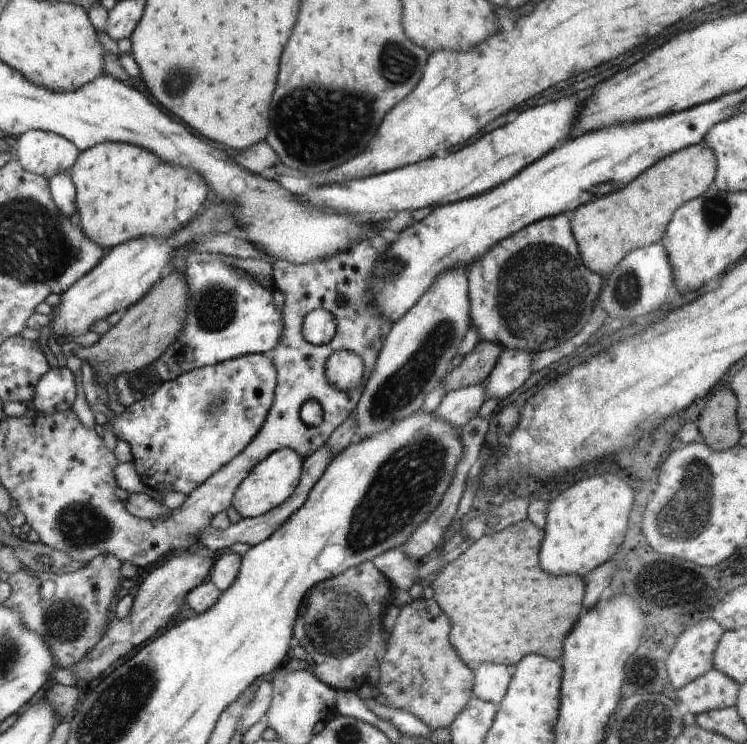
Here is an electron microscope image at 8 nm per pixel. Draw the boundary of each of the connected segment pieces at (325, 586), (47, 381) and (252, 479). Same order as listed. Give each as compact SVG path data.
M366 560L356 568L350 568L330 580L320 582L306 594L306 600L302 602L302 608L294 622L293 636L298 640L299 646L312 655L311 669L318 680L330 684L337 691L364 692L370 680L368 672L379 666L386 652L387 642L382 640L382 614L394 598L394 587L395 584L372 561Z
M55 367L37 382L30 408L35 413L56 414L68 410L75 398L74 375L68 367Z
M290 448L275 450L264 460L254 465L250 474L247 474L246 478L240 482L232 496L231 505L242 518L258 517L270 512L294 494L300 480L302 464L303 458L296 450L290 450Z

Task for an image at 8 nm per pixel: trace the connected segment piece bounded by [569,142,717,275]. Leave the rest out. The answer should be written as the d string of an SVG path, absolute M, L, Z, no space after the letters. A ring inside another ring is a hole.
M701 142L654 162L648 170L641 172L638 178L634 178L620 190L602 198L593 198L592 202L577 206L577 209L569 214L571 231L586 268L599 275L610 274L629 252L660 243L674 213L689 200L704 194L714 184L716 171L717 158L714 151L706 143Z

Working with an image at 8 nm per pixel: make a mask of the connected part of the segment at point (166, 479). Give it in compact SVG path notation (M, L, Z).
M242 355L214 366L190 370L174 380L163 382L152 396L134 401L126 408L114 408L113 417L107 417L106 425L116 440L124 440L130 445L132 462L141 484L161 495L182 492L188 496L252 442L272 406L276 380L271 355Z

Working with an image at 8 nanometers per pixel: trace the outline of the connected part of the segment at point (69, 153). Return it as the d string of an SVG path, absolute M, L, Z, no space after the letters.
M30 129L18 137L13 154L27 171L49 179L69 172L80 151L62 135Z

